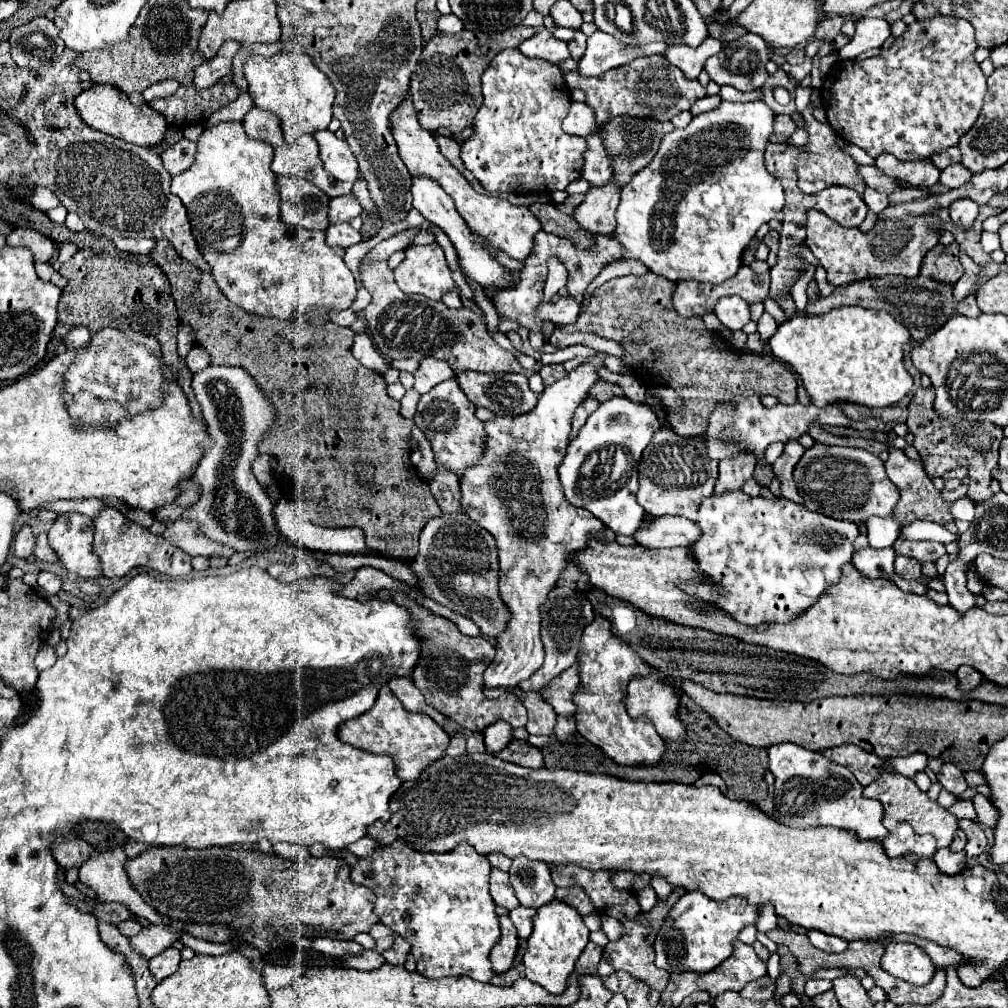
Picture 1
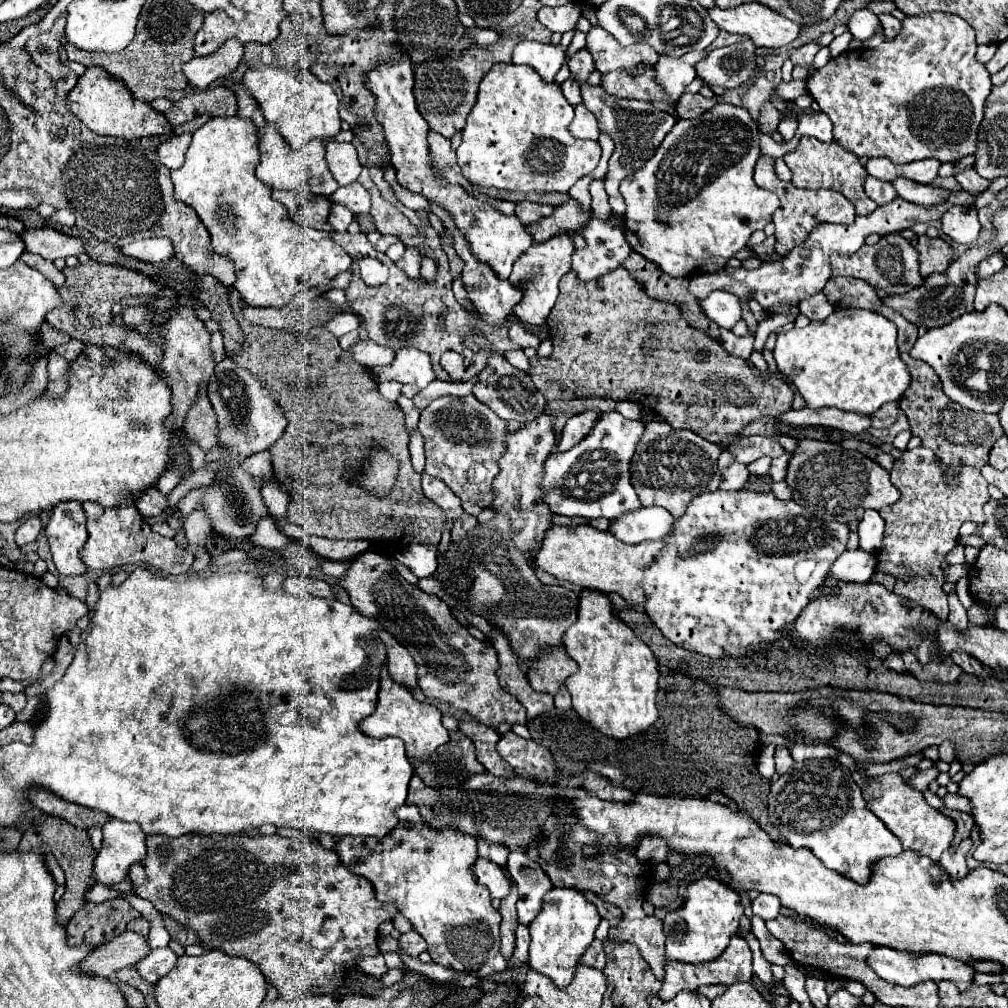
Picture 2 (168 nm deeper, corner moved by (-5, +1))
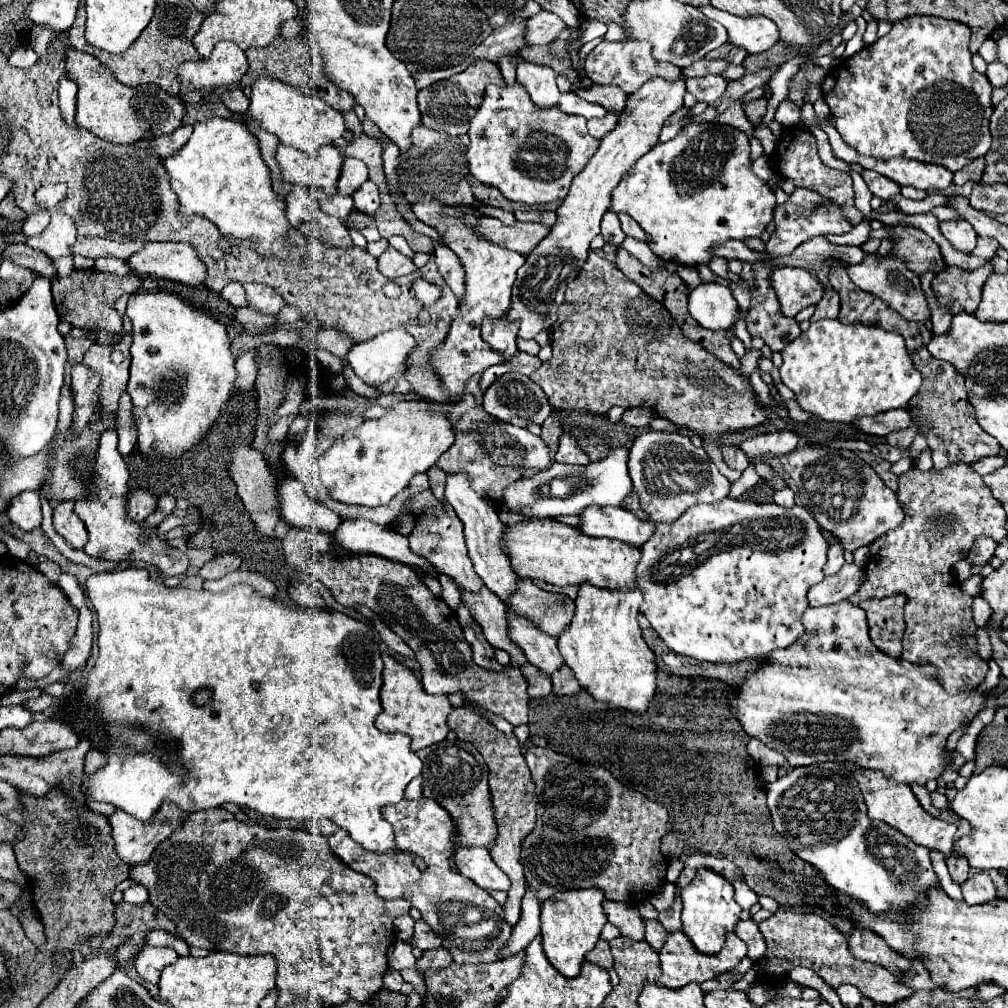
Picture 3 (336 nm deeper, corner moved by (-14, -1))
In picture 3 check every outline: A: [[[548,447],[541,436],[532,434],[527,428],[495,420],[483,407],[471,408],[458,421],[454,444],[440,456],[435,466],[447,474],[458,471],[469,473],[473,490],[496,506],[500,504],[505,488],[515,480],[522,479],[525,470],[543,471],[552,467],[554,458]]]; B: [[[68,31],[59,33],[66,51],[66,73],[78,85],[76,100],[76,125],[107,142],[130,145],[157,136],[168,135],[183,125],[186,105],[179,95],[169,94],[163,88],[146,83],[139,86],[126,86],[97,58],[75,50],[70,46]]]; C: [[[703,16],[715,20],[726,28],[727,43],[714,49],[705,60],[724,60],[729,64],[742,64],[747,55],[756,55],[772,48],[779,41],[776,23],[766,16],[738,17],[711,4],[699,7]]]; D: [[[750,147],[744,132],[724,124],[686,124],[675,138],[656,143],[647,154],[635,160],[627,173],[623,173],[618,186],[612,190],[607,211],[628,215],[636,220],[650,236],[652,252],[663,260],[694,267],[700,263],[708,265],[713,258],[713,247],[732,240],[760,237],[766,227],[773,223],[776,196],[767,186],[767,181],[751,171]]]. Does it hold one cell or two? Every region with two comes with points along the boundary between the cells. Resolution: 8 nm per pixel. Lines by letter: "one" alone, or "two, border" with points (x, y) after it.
A: one
B: one
C: two, border (727, 43), (742, 48), (747, 54)
D: one

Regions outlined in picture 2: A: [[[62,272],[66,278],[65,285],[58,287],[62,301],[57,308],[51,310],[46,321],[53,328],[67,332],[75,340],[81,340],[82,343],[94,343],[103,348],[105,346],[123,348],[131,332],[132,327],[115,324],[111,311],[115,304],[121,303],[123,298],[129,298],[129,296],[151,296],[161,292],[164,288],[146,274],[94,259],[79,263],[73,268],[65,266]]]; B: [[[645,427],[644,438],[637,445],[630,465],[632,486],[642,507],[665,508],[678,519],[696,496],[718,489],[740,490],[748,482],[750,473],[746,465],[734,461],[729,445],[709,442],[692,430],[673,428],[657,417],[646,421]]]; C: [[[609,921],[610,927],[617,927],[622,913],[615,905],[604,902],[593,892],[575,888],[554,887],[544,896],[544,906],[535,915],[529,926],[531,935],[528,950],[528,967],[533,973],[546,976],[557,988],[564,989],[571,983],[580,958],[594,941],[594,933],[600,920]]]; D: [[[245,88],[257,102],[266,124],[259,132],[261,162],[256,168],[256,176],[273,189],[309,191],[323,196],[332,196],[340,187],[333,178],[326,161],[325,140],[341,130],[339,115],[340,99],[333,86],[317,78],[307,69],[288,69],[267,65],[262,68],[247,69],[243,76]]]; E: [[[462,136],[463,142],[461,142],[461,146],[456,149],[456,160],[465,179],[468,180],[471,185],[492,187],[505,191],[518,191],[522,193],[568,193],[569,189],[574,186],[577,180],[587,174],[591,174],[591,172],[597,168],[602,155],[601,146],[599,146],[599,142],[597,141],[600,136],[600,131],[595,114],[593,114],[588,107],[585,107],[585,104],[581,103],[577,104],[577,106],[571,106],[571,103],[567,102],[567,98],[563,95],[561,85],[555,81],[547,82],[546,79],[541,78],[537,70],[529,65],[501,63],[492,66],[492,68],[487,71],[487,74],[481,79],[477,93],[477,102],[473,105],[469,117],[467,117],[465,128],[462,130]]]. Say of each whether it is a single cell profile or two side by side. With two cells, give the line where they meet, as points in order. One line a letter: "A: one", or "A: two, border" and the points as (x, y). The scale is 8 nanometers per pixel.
A: one
B: two, border (727, 448), (717, 460), (717, 468), (720, 474), (719, 488)
C: two, border (582, 891), (582, 895), (594, 905), (596, 912), (602, 918)
D: two, border (266, 123), (271, 123), (278, 133), (295, 149), (312, 138), (322, 138), (324, 140)
E: two, border (574, 106), (573, 117), (567, 126), (568, 131), (577, 138), (596, 141)

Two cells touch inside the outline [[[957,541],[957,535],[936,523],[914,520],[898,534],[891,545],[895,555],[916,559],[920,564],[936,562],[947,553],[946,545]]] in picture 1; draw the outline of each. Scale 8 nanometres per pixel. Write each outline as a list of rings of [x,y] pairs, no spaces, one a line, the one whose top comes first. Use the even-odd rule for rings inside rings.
[[[914,520],[910,526],[903,528],[900,533],[906,540],[939,542],[945,546],[957,541],[957,535],[945,529],[944,526],[922,520]]]
[[[898,534],[898,538],[891,545],[895,555],[916,559],[920,564],[926,562],[936,562],[942,555],[947,553],[945,545],[939,542],[924,540],[906,540],[903,534]]]

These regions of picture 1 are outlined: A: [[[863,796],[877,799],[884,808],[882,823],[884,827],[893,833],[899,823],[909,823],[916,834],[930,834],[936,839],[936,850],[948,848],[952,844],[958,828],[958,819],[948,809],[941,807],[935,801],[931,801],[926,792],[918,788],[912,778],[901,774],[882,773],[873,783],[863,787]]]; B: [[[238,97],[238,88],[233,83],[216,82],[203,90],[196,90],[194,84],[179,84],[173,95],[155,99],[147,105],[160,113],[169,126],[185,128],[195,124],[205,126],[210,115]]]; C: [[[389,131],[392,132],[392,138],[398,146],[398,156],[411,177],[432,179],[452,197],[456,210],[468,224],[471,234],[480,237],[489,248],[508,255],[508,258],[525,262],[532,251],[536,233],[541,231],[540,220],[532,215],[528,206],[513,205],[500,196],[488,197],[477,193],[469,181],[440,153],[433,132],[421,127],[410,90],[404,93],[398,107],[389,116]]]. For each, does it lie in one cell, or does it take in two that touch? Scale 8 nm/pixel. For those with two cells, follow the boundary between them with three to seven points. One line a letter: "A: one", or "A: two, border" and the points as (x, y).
A: one
B: one
C: one

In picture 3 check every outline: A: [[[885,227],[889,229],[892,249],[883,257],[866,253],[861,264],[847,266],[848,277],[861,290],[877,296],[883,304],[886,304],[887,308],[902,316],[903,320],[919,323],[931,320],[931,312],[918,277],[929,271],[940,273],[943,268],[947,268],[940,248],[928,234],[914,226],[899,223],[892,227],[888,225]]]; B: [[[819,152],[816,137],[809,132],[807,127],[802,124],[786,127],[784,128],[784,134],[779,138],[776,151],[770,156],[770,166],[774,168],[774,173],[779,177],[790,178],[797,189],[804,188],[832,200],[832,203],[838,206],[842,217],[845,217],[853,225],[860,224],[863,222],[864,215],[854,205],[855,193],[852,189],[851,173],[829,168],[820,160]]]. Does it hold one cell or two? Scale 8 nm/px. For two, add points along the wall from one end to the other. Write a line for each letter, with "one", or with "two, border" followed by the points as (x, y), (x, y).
A: two, border (886, 255), (896, 256), (918, 276)
B: one

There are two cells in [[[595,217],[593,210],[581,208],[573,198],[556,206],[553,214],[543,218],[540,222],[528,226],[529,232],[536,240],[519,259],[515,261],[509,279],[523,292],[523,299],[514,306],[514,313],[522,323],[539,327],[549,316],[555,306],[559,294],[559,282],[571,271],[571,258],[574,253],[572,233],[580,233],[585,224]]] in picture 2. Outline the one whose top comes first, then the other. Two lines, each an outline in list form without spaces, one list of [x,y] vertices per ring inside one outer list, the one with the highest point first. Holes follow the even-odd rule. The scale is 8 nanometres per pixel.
[[[570,198],[561,206],[556,206],[548,218],[529,225],[528,229],[536,243],[542,243],[562,233],[580,233],[593,217],[595,215],[591,208],[585,210]]]
[[[570,233],[553,236],[542,243],[533,243],[519,259],[515,261],[509,279],[523,292],[523,299],[514,306],[514,313],[522,323],[539,327],[549,316],[555,306],[559,294],[559,282],[571,271],[571,258],[574,253],[574,243]]]

